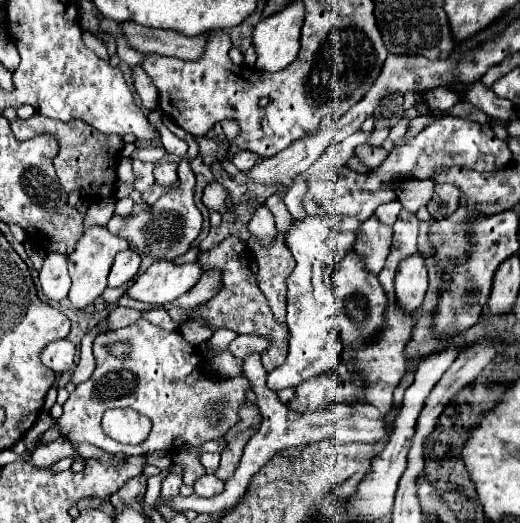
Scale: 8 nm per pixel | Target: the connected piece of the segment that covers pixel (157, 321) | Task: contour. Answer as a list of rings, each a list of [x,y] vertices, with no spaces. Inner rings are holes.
[[[158,307],[158,309],[152,309],[152,311],[144,311],[142,317],[148,319],[152,325],[158,325],[164,331],[178,331],[178,323],[168,315],[168,311],[164,307]]]

